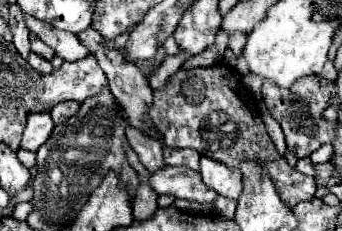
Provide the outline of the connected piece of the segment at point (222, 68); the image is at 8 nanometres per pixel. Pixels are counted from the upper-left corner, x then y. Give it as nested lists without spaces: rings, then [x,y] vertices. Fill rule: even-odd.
[[[216,62],[210,68],[180,70],[170,76],[166,86],[154,92],[154,106],[150,108],[150,118],[164,136],[164,144],[168,148],[192,148],[200,156],[222,162],[230,168],[240,168],[242,162],[252,162],[264,168],[288,208],[314,198],[314,178],[300,174],[276,150],[256,110],[254,98],[240,82],[240,76],[236,76],[226,62]]]

